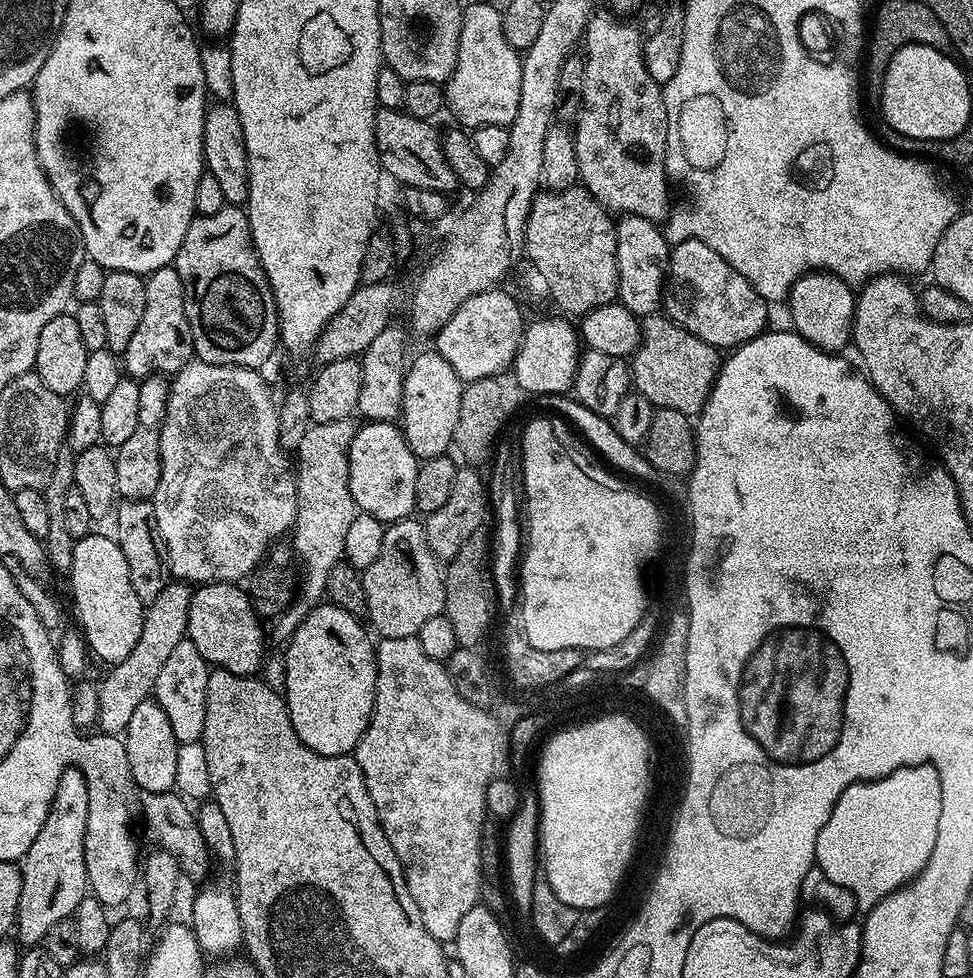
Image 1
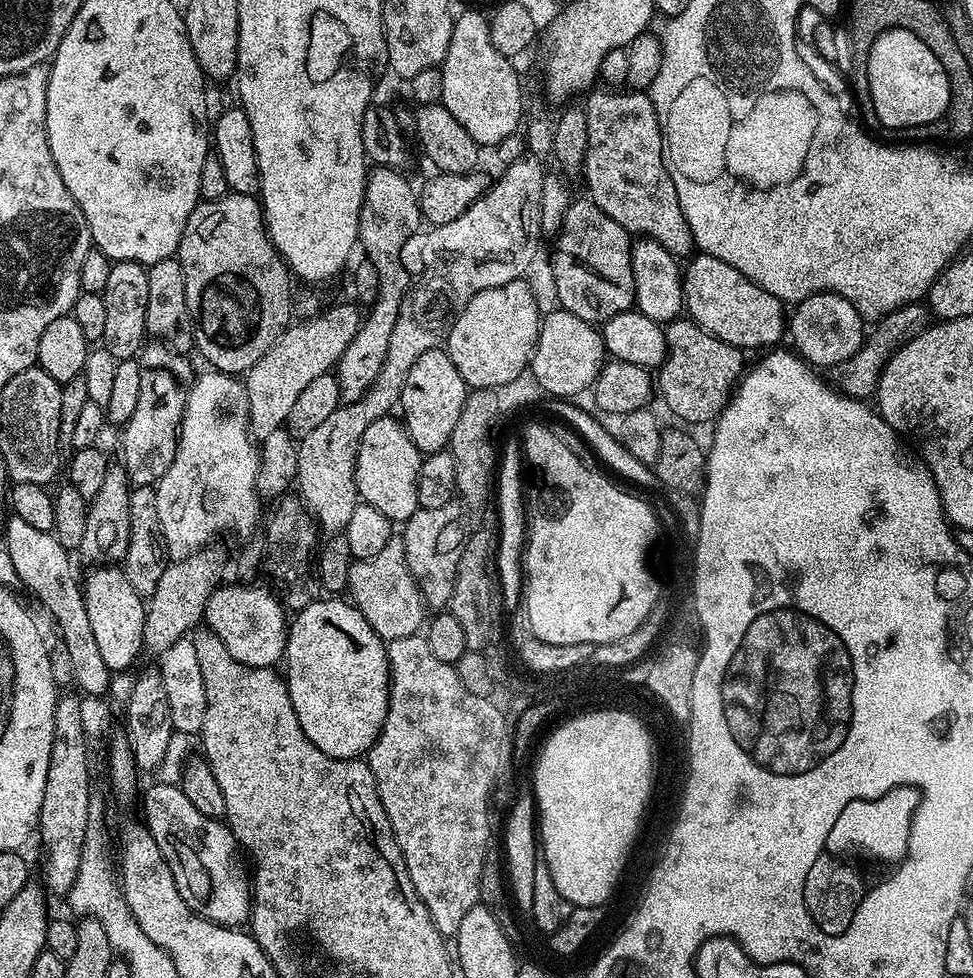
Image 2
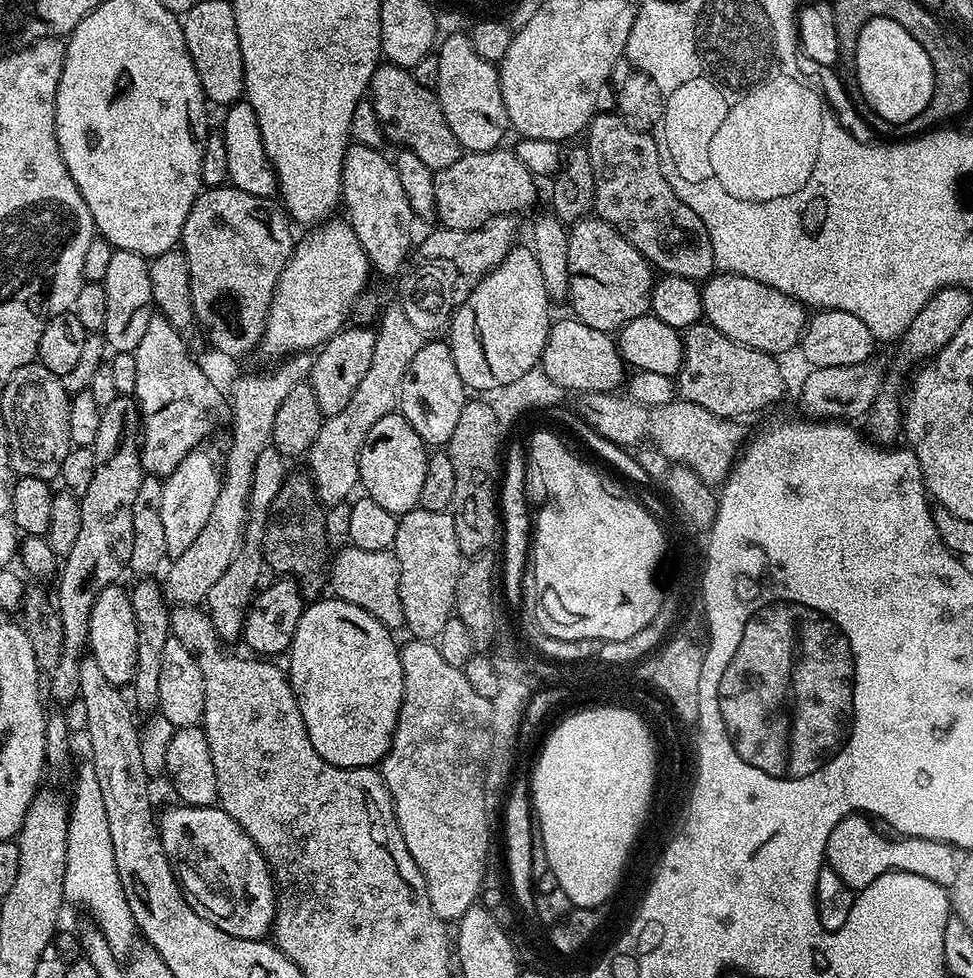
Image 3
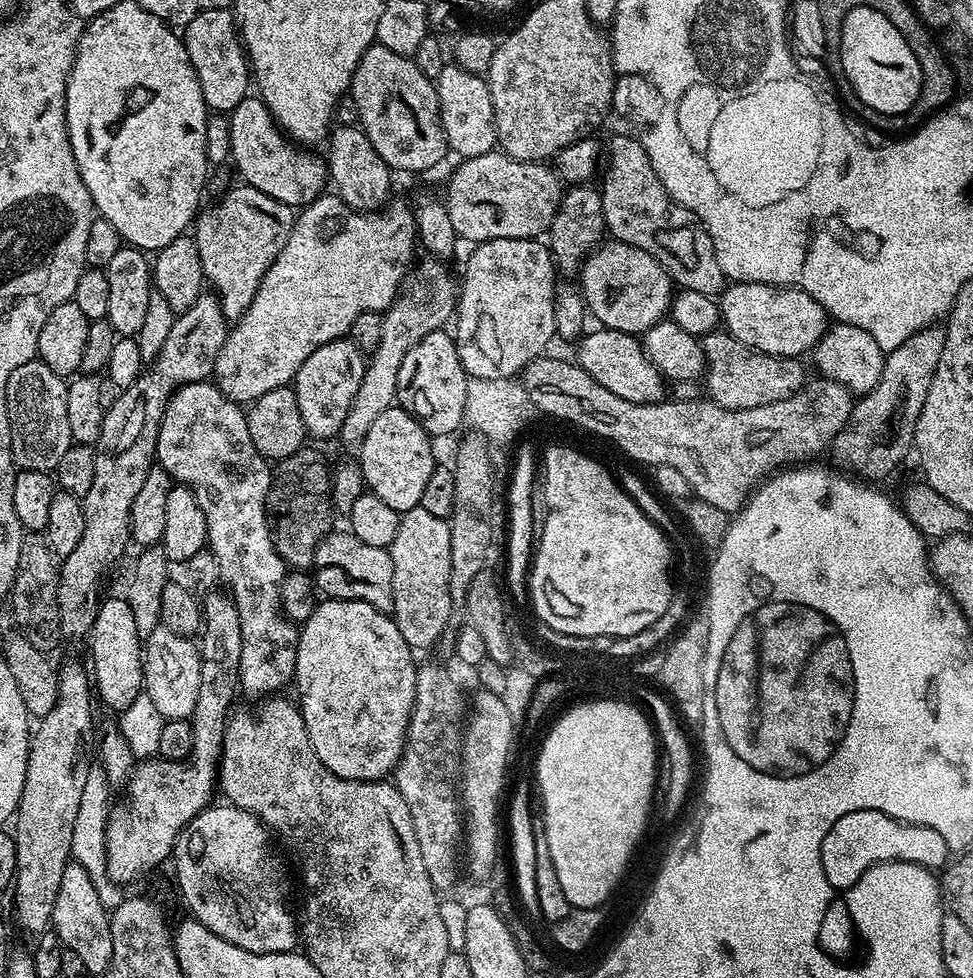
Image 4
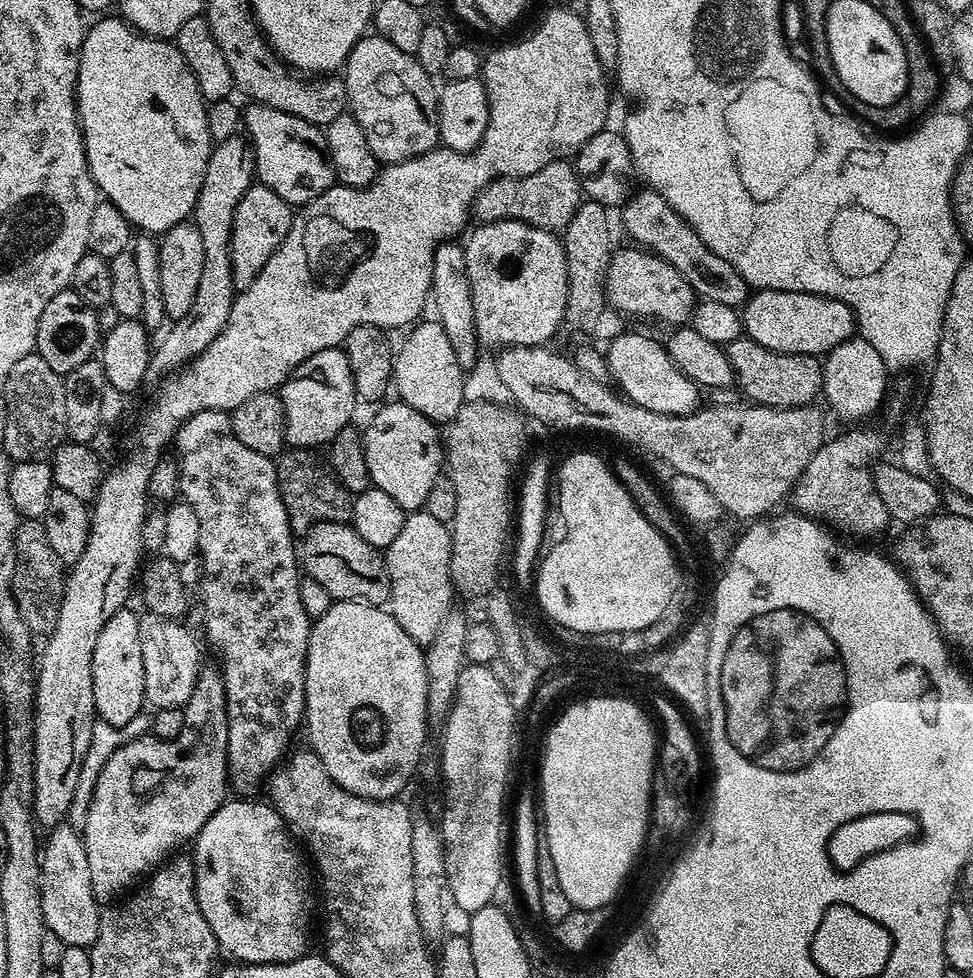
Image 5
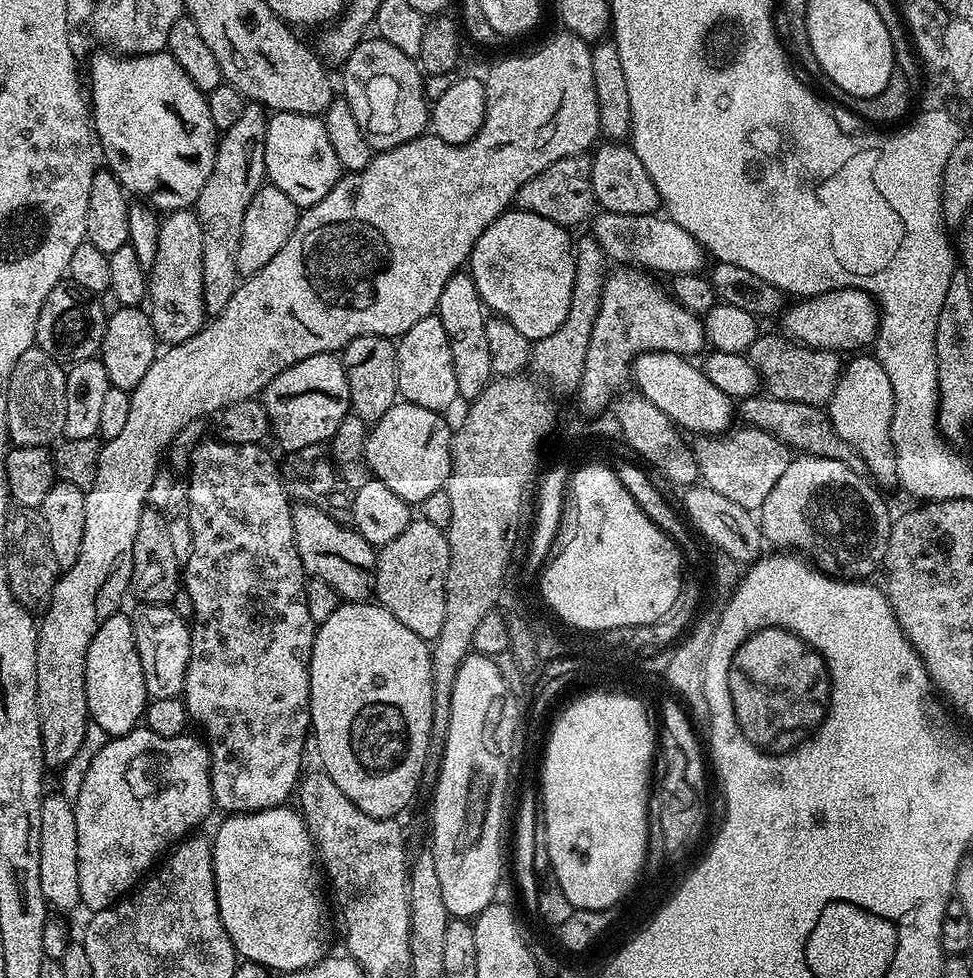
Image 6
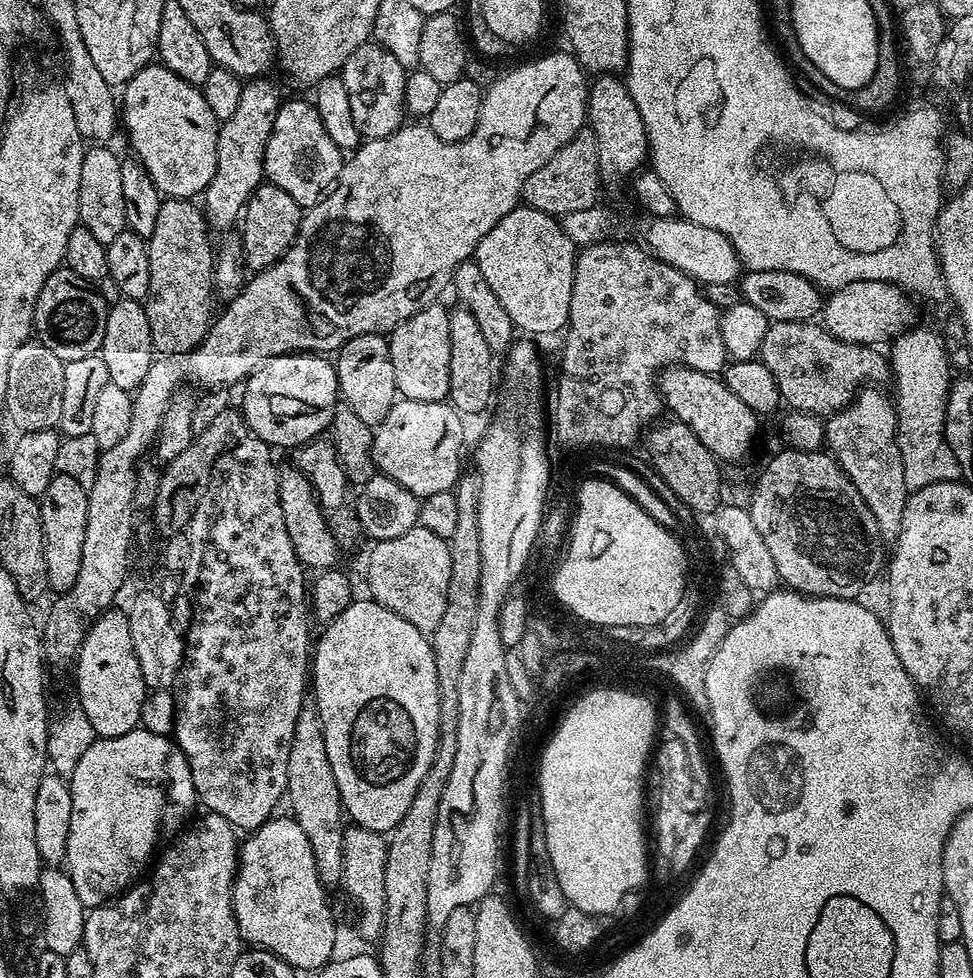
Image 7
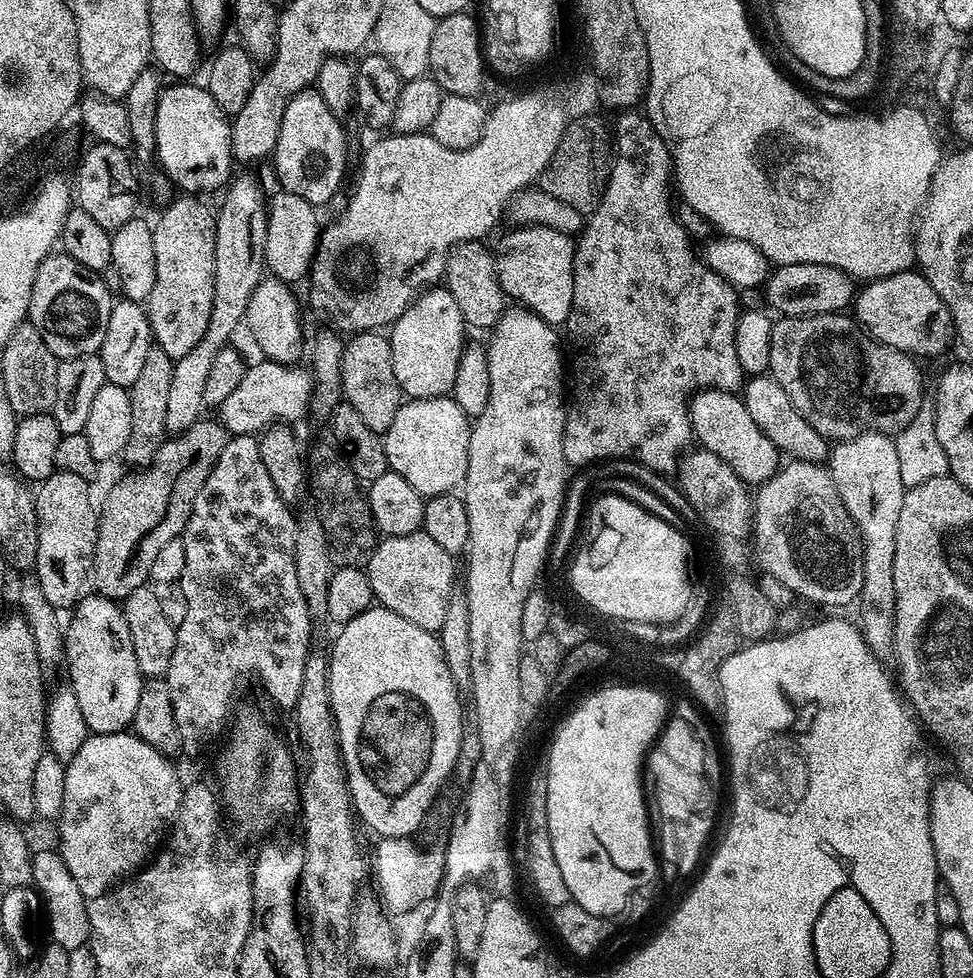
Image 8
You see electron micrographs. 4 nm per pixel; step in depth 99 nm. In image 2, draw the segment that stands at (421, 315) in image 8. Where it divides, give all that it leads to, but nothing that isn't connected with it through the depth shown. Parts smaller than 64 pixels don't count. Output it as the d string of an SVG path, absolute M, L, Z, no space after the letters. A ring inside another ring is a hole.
M443 347L426 350L426 354L422 354L422 358L410 366L398 408L404 411L402 423L421 454L443 452L451 445L454 426L458 422L458 414L462 414L469 391L462 374L458 374L458 366L454 366Z

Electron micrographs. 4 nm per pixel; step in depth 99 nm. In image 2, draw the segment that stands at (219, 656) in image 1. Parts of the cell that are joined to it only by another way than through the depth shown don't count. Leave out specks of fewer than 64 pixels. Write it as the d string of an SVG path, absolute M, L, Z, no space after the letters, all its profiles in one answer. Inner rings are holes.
M224 582L210 594L204 610L203 623L207 631L213 632L222 646L226 646L230 658L251 668L276 668L284 660L288 645L289 613L279 595L267 590L242 588L238 584Z

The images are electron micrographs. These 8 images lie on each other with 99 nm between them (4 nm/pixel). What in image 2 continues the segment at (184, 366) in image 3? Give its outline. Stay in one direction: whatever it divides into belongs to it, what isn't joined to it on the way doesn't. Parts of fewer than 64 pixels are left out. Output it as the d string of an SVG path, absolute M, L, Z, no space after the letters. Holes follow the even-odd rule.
M159 342L145 343L139 354L140 369L142 370L142 387L138 393L138 406L134 414L130 414L127 424L123 425L124 457L122 463L124 473L128 476L129 485L141 488L147 484L155 485L170 470L170 462L174 462L176 453L176 437L180 435L180 419L186 406L188 389L194 379L194 371L188 365L189 357L169 348Z

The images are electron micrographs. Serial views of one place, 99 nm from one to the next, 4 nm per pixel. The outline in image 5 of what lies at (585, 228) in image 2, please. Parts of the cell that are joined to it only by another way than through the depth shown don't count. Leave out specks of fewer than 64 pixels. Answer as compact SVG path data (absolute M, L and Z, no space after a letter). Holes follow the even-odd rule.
M639 246L628 247L632 248L617 247L613 251L604 283L607 307L611 311L613 308L614 311L621 312L624 316L641 316L644 320L661 320L664 324L672 324L668 326L687 325L698 303L698 297L690 282L686 282L686 278L682 278L682 274L678 274L678 270L674 270L674 266L670 266L668 260L663 260L655 252L649 252Z

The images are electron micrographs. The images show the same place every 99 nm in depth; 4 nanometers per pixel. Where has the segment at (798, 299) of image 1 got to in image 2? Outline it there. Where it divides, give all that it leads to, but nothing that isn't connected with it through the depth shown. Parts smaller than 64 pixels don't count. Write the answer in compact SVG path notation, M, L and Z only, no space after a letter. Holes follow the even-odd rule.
M819 292L810 294L810 298L799 301L793 308L796 309L793 312L791 309L786 324L790 340L792 336L791 347L817 369L830 370L836 364L846 362L864 345L866 321L846 298L833 292Z

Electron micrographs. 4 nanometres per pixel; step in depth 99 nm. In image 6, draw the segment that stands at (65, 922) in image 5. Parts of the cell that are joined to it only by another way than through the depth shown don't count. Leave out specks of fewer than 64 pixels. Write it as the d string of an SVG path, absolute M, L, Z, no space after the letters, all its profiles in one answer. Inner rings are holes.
M60 794L45 795L40 807L41 813L41 853L39 873L44 899L53 909L70 910L80 901L78 890L78 836L76 811L71 799Z

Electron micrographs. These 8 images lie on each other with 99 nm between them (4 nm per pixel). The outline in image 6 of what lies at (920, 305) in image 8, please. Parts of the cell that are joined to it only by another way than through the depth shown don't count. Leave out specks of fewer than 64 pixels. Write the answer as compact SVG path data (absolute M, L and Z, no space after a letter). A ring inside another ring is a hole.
M835 288L820 296L805 296L789 303L779 320L779 331L789 340L808 348L826 348L837 354L852 354L867 349L864 347L875 341L876 332L880 329L880 309L868 292L857 288Z

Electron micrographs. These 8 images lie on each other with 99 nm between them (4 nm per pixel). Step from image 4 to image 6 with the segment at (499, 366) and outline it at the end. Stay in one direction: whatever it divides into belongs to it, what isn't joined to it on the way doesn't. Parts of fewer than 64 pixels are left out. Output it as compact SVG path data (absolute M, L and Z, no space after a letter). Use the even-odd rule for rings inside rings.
M509 210L486 226L472 251L470 271L485 309L508 320L530 342L554 334L566 322L576 261L568 232L565 225L550 222L542 214Z

